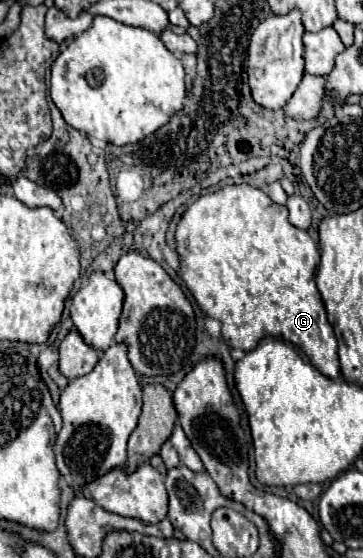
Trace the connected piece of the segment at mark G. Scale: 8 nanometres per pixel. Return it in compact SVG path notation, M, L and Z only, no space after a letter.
M248 183L226 185L214 193L202 195L184 211L176 227L174 243L180 259L180 279L194 295L200 309L222 323L222 339L226 345L248 351L256 347L256 341L260 341L264 333L272 333L272 337L284 337L302 347L312 365L326 377L336 379L340 375L338 343L316 287L320 253L304 229L296 229L288 223L288 209L284 209L284 205L274 203L262 189Z

